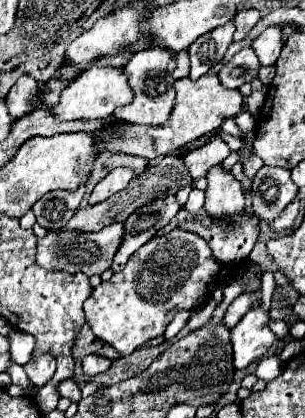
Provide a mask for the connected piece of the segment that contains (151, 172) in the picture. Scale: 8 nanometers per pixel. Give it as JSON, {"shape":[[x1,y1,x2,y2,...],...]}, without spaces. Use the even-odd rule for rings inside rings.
{"shape":[[167,155,157,167,153,169,147,169,145,173,137,175,131,179,131,183,127,185,127,189,123,189,121,193,115,193,111,199,107,201,101,201,97,205,89,205,85,209,79,209,67,223,65,229,69,231,83,231,83,233,93,233,93,231,99,231,111,223,117,223,117,221,125,221,133,211,137,211,141,205,145,203,151,203,153,199,157,197,167,197,167,195,175,195,181,187,185,185,191,185,193,179,187,171,187,167,183,165,183,159,181,157,171,157]]}

